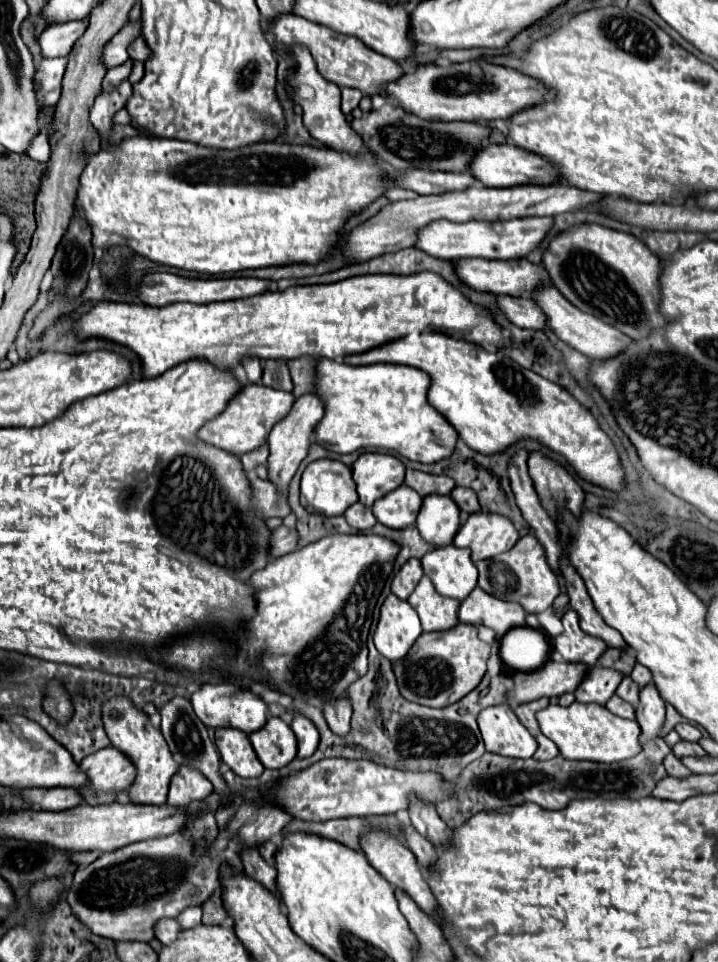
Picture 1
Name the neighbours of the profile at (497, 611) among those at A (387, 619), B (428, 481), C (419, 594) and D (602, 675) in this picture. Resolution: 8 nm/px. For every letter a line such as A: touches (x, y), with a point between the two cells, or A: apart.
A: apart
B: apart
C: touches (457, 611)
D: apart

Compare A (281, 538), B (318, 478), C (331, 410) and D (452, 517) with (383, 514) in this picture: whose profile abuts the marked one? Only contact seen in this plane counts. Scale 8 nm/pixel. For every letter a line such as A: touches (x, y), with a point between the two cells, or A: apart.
A: apart
B: apart
C: apart
D: touches (418, 511)

